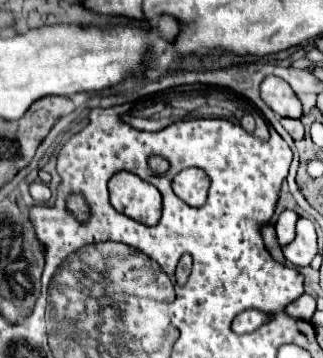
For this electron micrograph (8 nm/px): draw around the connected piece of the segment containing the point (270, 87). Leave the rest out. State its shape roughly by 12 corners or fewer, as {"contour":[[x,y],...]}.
{"contour":[[277,76],[261,82],[261,98],[279,116],[301,118],[301,102]]}

